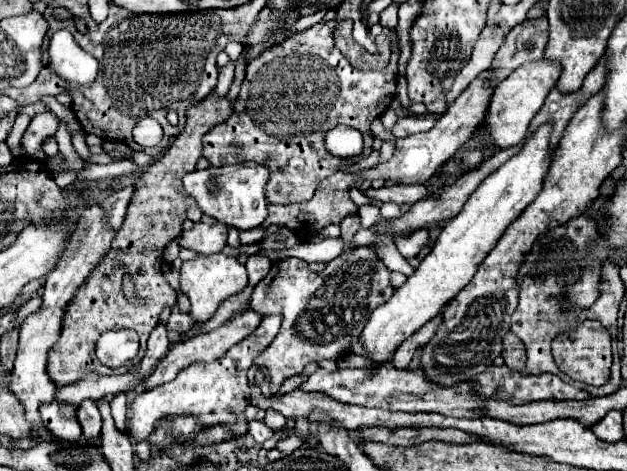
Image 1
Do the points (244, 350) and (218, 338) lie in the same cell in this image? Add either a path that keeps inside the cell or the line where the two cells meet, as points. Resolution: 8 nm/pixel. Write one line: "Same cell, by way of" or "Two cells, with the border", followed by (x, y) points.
Two cells, with the border (155, 387), (172, 381), (189, 365), (212, 363), (220, 359), (233, 345), (254, 333), (255, 329), (259, 328), (264, 316)

